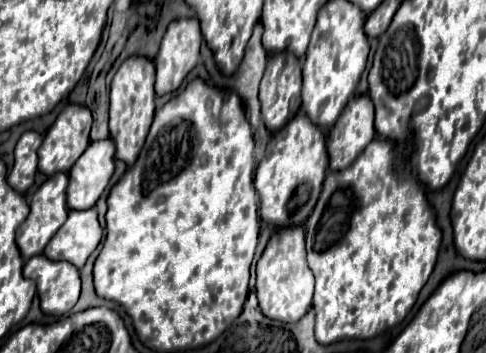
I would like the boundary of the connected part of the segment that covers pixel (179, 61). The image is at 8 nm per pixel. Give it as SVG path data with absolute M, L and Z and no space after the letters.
M183 18L169 24L161 50L153 60L157 66L157 96L175 92L183 84L187 74L199 62L201 40L203 36L197 18Z

